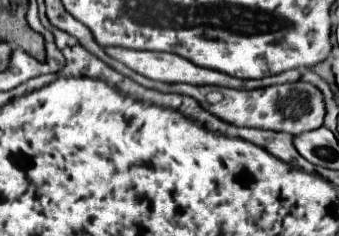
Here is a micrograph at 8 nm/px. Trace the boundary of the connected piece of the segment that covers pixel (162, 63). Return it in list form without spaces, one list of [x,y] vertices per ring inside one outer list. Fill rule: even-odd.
[[[108,47],[106,53],[118,61],[122,61],[124,65],[128,65],[130,69],[156,79],[156,81],[166,81],[166,83],[190,83],[190,85],[220,85],[220,87],[232,87],[232,89],[258,89],[258,87],[268,87],[268,85],[278,85],[278,83],[292,83],[300,79],[300,71],[292,69],[292,71],[284,71],[280,75],[272,75],[272,77],[264,77],[264,79],[254,79],[254,81],[246,81],[246,79],[236,79],[232,75],[214,71],[214,69],[206,69],[206,67],[198,67],[192,61],[176,55],[176,53],[160,53],[160,51],[136,51],[136,49],[124,49],[124,47]]]

